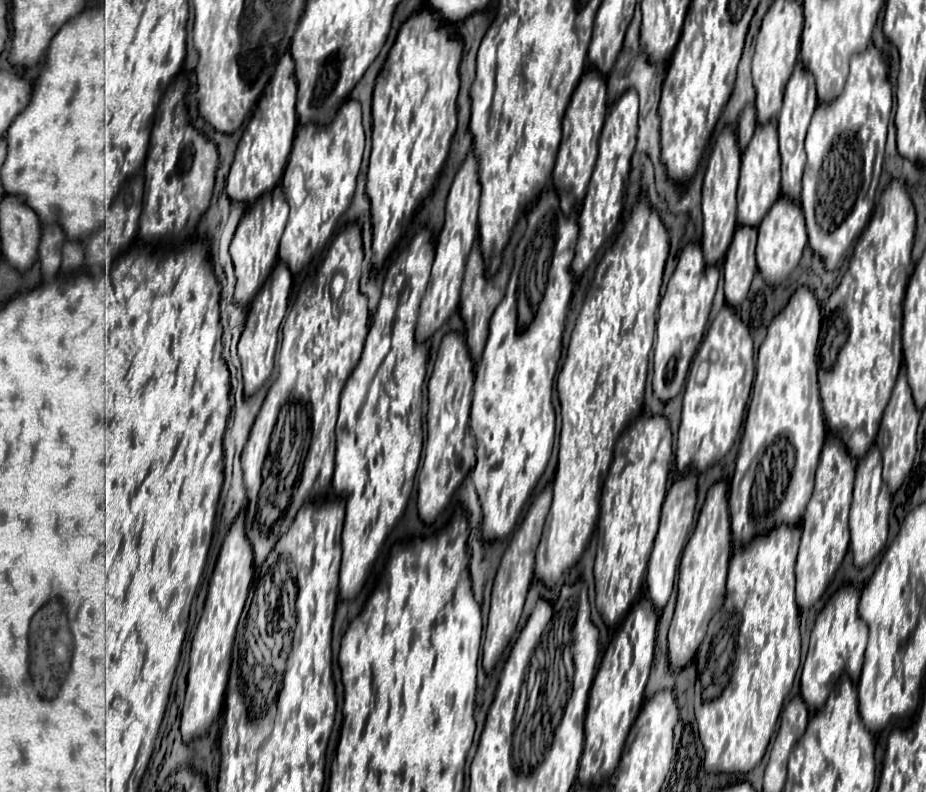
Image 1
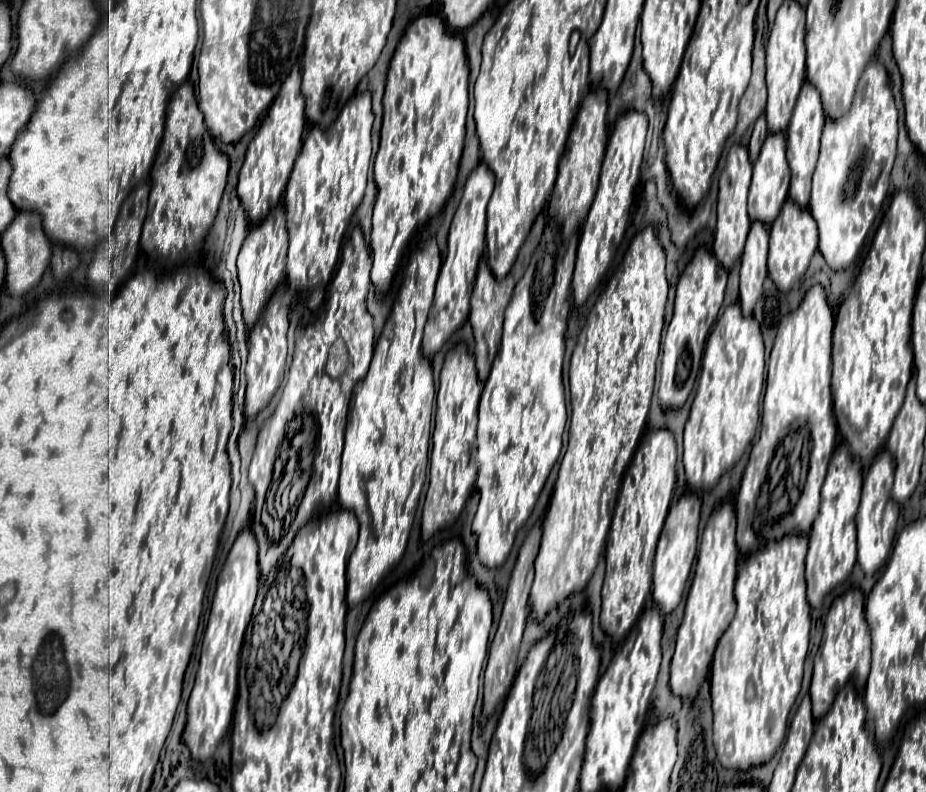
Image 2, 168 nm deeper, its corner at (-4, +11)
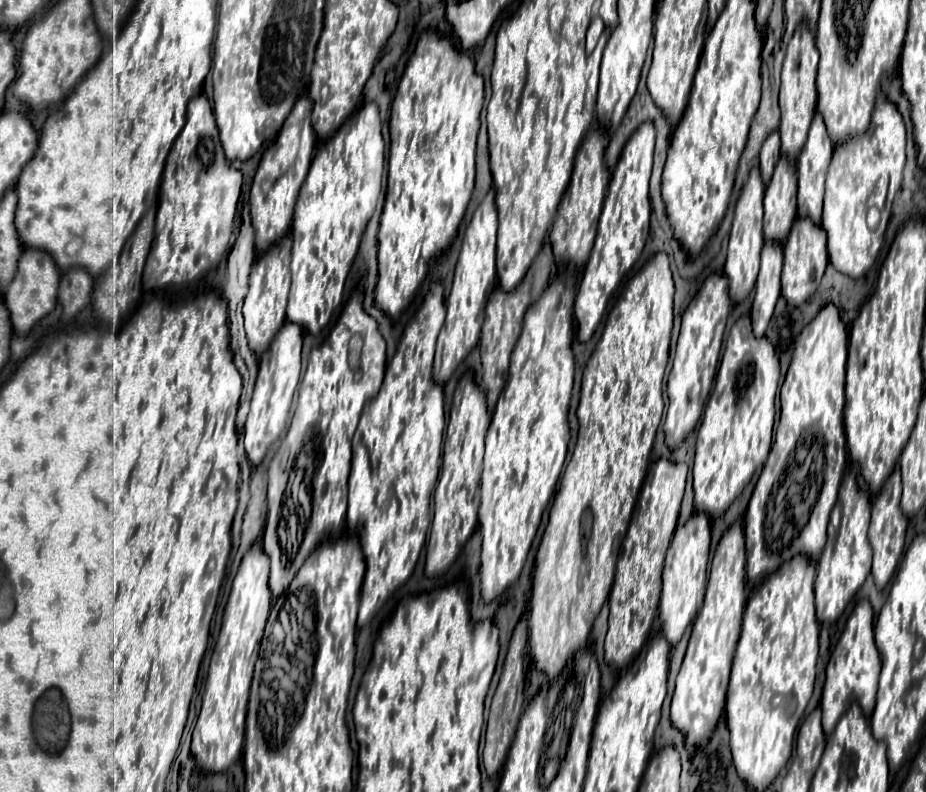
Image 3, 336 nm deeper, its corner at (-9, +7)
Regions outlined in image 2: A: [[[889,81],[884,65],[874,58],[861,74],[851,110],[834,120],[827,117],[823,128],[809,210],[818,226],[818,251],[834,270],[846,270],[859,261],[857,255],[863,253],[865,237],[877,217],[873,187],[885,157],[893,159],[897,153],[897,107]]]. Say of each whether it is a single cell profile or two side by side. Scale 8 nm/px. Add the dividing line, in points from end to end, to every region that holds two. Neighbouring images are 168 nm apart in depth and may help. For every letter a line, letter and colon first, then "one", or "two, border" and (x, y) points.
A: one

